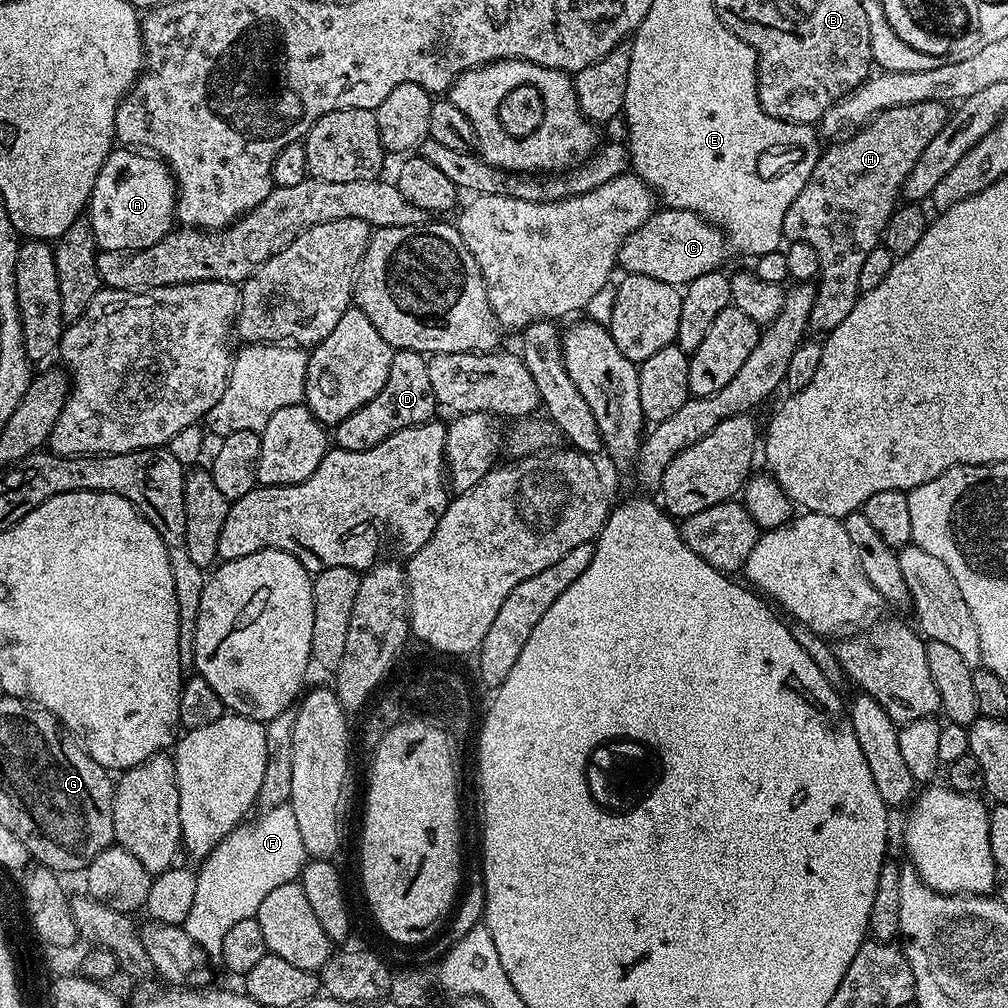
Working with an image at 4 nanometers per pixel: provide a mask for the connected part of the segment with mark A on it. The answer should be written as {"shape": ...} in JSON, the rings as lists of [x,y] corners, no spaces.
{"shape":[[[128,146],[117,147],[108,155],[106,162],[102,162],[102,170],[98,170],[86,219],[92,225],[96,247],[101,252],[137,252],[146,246],[154,246],[154,242],[174,228],[176,179],[159,156]]]}

